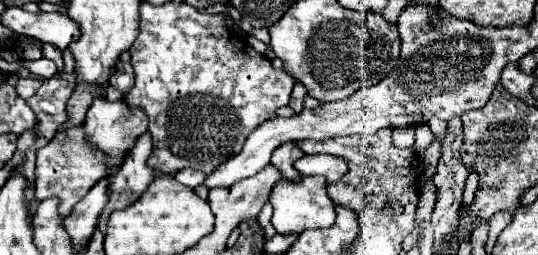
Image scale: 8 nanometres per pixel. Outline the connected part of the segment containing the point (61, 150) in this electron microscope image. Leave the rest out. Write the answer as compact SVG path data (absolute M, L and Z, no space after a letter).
M71 127L63 133L57 133L43 149L37 151L37 181L35 181L35 199L43 201L49 197L59 199L61 217L67 217L73 205L101 179L105 177L105 155L91 149L85 141L83 127Z

